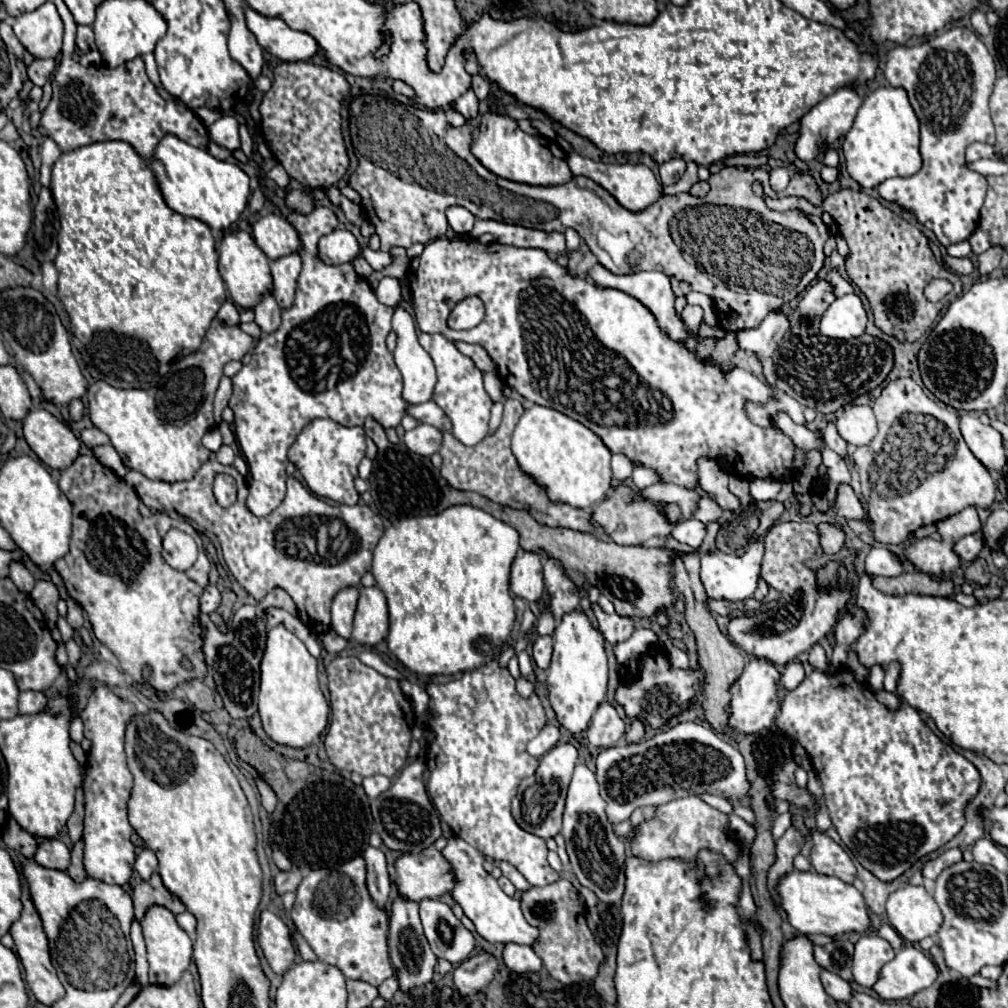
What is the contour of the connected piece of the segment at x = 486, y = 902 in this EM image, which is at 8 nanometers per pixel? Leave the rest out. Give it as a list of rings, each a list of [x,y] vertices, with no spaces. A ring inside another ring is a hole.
[[[451,837],[447,841],[447,847],[443,849],[443,857],[453,865],[453,871],[457,877],[457,885],[453,887],[451,895],[463,907],[465,915],[475,923],[477,933],[489,943],[503,943],[503,945],[521,943],[521,945],[533,947],[535,939],[539,937],[539,929],[531,927],[531,923],[523,919],[519,899],[505,895],[498,882],[483,869],[485,857],[475,847],[471,847],[459,837]]]

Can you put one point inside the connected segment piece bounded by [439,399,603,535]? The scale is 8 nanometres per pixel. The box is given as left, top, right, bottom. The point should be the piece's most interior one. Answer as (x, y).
(489, 468)

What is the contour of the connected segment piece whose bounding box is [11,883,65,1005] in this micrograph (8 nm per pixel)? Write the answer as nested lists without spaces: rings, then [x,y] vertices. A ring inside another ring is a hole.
[[[25,883],[21,887],[21,903],[23,903],[21,917],[11,925],[11,935],[13,935],[13,941],[15,941],[15,951],[17,951],[17,957],[21,959],[23,967],[25,967],[25,981],[31,987],[31,991],[35,993],[35,997],[43,1005],[53,1005],[57,999],[61,999],[65,995],[65,989],[63,989],[63,985],[61,985],[61,981],[59,981],[59,977],[55,973],[55,967],[51,965],[47,937],[43,933],[41,919],[39,919],[35,907],[33,907],[33,901],[29,897],[29,889],[27,889]]]

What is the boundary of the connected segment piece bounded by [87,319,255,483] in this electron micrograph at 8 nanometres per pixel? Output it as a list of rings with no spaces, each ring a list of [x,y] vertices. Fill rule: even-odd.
[[[215,319],[201,347],[175,361],[173,389],[165,389],[165,393],[161,389],[115,389],[109,383],[95,381],[87,389],[91,423],[107,433],[127,469],[135,469],[149,479],[171,483],[193,479],[209,459],[201,437],[215,427],[213,397],[223,377],[223,367],[229,361],[241,361],[253,349],[253,343],[255,339],[249,333]]]

